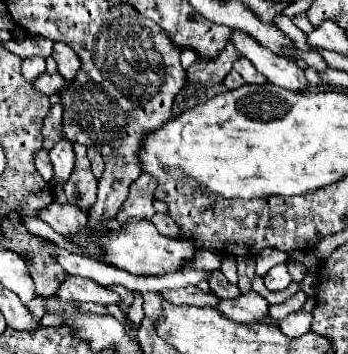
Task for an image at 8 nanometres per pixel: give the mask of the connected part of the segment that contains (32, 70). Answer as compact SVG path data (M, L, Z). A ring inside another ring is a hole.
M32 56L32 58L24 58L22 60L22 76L32 82L38 74L42 74L46 70L46 60L40 56Z

